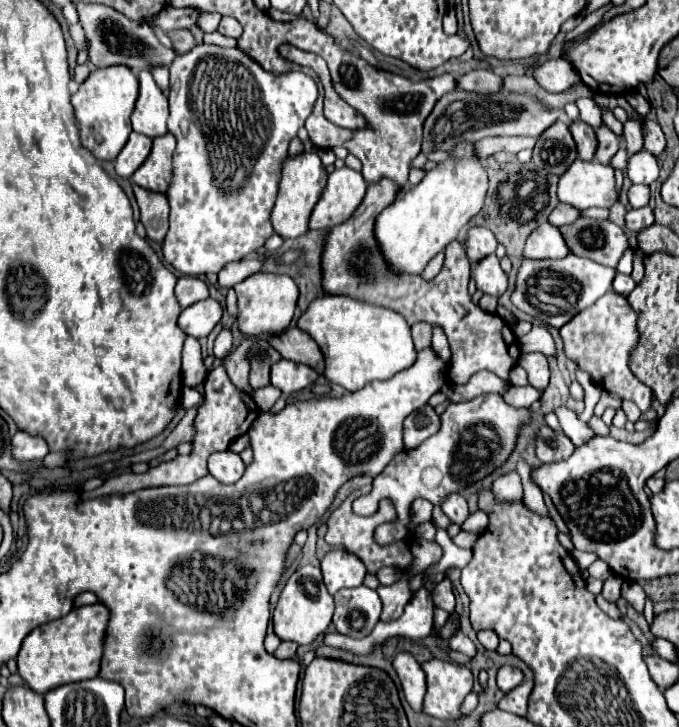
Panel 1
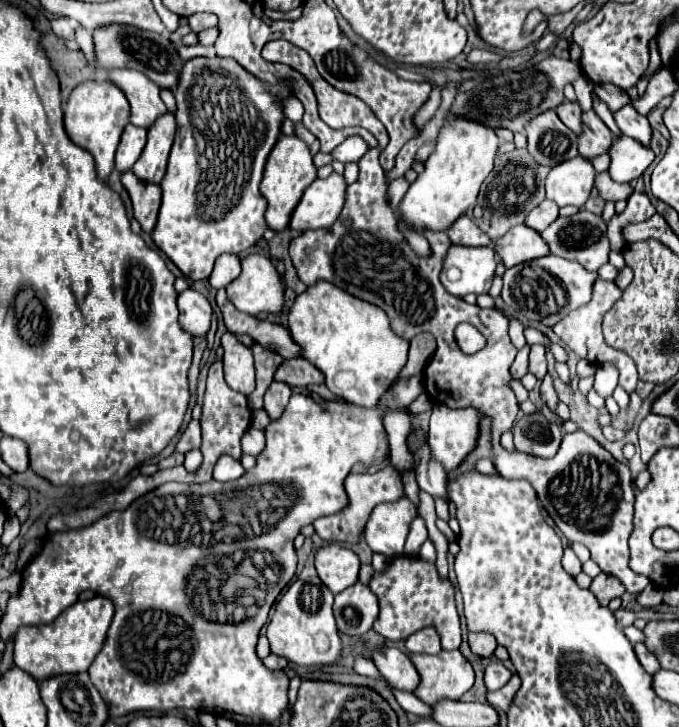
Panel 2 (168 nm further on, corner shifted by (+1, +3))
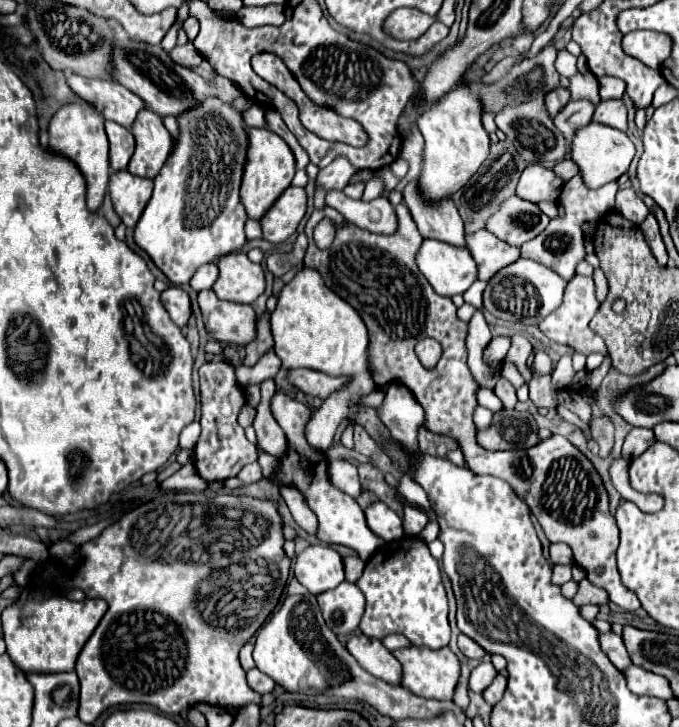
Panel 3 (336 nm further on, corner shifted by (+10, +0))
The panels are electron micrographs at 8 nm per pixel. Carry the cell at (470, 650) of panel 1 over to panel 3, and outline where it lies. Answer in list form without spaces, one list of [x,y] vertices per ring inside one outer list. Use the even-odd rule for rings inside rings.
[[[416,536],[400,538],[384,544],[364,568],[356,586],[366,596],[366,612],[360,622],[362,634],[368,638],[386,638],[390,634],[406,636],[414,646],[440,650],[450,642],[448,598],[442,586],[442,574],[428,544]]]

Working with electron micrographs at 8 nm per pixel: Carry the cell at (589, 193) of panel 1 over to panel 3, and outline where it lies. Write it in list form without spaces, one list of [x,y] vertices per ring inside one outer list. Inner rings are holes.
[[[530,164],[518,182],[518,196],[522,200],[540,204],[540,202],[560,202],[562,188],[566,180],[562,180],[554,170],[544,168],[542,164]]]

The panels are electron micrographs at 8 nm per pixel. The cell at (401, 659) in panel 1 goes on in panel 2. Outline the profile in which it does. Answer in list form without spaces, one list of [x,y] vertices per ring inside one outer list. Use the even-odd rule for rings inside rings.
[[[381,647],[373,649],[371,659],[379,673],[395,687],[403,691],[415,691],[419,685],[419,673],[413,667],[411,659],[399,651],[397,647]]]

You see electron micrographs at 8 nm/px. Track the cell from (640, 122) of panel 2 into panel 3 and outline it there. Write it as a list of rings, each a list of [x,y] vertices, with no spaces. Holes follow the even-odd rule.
[[[602,100],[594,110],[592,120],[598,124],[606,124],[612,128],[620,128],[622,132],[628,132],[626,106],[622,100]]]

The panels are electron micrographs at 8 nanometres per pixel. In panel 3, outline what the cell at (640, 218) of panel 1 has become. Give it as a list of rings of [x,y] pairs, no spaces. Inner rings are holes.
[[[624,188],[624,190],[618,190],[616,194],[616,212],[634,224],[642,224],[642,220],[648,214],[648,208],[638,198],[634,188]]]

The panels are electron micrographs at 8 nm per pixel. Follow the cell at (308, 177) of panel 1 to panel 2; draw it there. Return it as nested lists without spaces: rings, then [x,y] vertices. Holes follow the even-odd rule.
[[[281,135],[279,141],[275,143],[275,149],[267,157],[267,165],[261,181],[261,193],[267,199],[265,221],[269,229],[273,231],[287,229],[287,221],[291,219],[289,217],[291,209],[295,209],[295,205],[299,203],[299,197],[303,195],[303,189],[307,189],[307,185],[311,185],[311,181],[315,179],[317,179],[317,169],[313,165],[309,147],[297,135]]]

